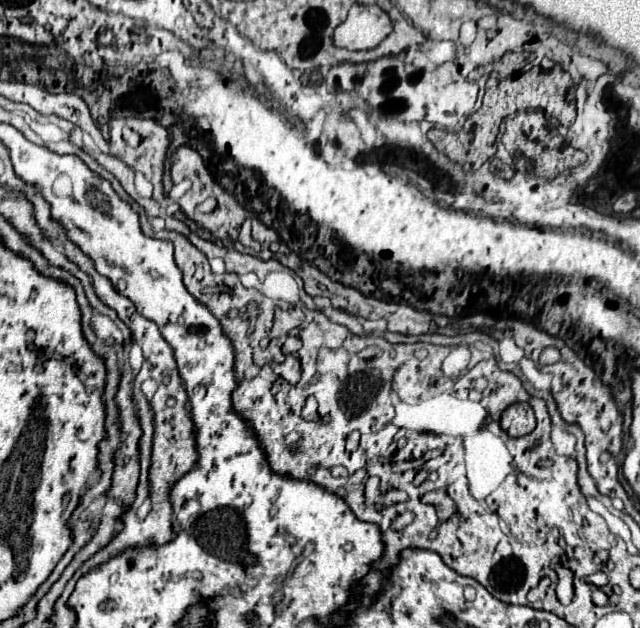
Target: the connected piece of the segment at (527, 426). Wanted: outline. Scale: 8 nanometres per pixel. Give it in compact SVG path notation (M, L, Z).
M513 403L501 413L501 429L511 437L523 437L535 429L535 415L529 403Z

